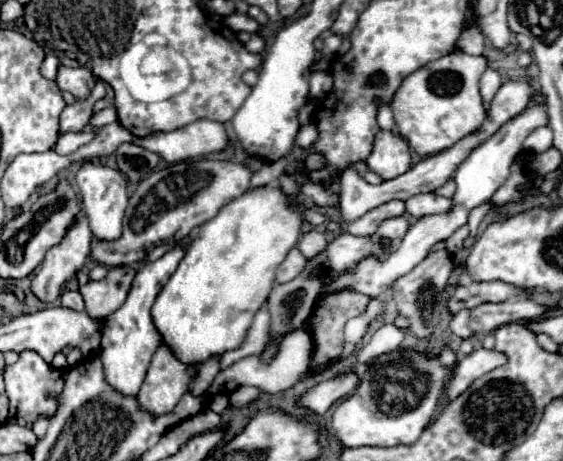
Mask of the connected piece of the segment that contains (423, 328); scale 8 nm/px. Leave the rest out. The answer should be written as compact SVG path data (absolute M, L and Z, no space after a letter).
M436 251L436 253L428 255L420 265L416 265L408 275L400 277L392 285L392 297L394 297L398 311L412 321L410 329L408 329L412 335L416 335L420 339L428 339L432 329L440 321L438 295L446 289L446 281L448 281L452 267L454 267L454 257L448 251Z

